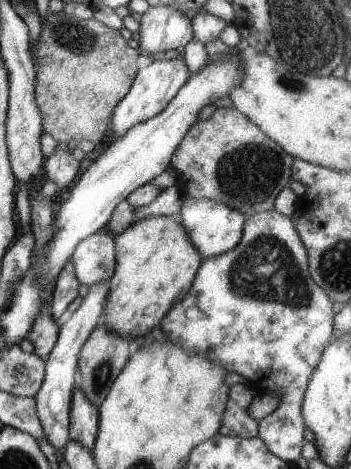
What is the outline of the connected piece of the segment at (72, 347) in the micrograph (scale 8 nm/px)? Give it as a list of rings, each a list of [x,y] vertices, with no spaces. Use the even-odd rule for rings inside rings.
[[[101,281],[90,285],[88,292],[78,308],[67,315],[67,320],[61,320],[58,328],[58,337],[55,344],[44,361],[44,375],[37,392],[34,394],[36,404],[36,415],[39,419],[42,433],[47,442],[55,451],[62,453],[62,448],[68,441],[69,430],[69,411],[71,402],[71,393],[75,387],[75,377],[77,370],[77,353],[83,346],[83,343],[89,338],[90,332],[101,322],[102,306],[104,297],[108,291],[108,281]]]

